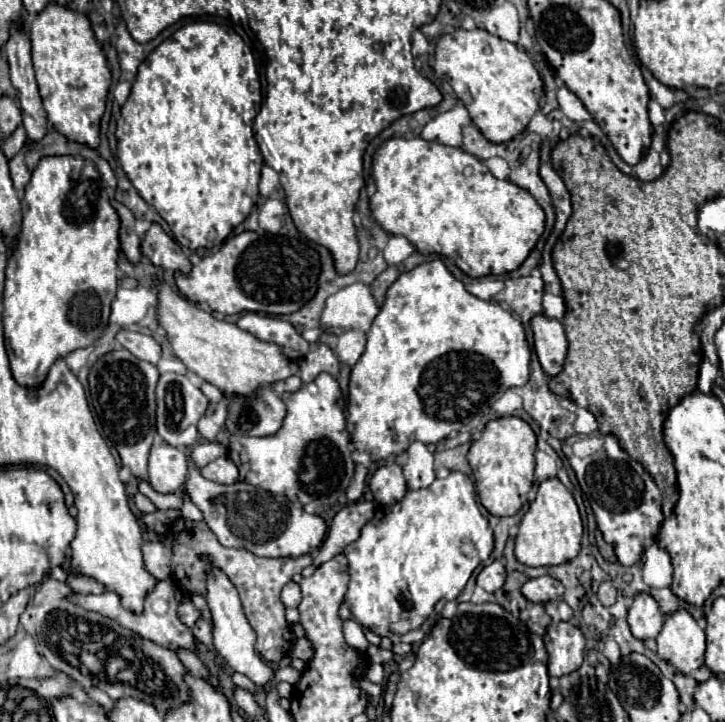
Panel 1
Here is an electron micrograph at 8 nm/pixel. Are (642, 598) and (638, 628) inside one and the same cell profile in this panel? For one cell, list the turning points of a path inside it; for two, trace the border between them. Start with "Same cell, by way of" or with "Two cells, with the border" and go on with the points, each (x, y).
Same cell, by way of (634, 622)

